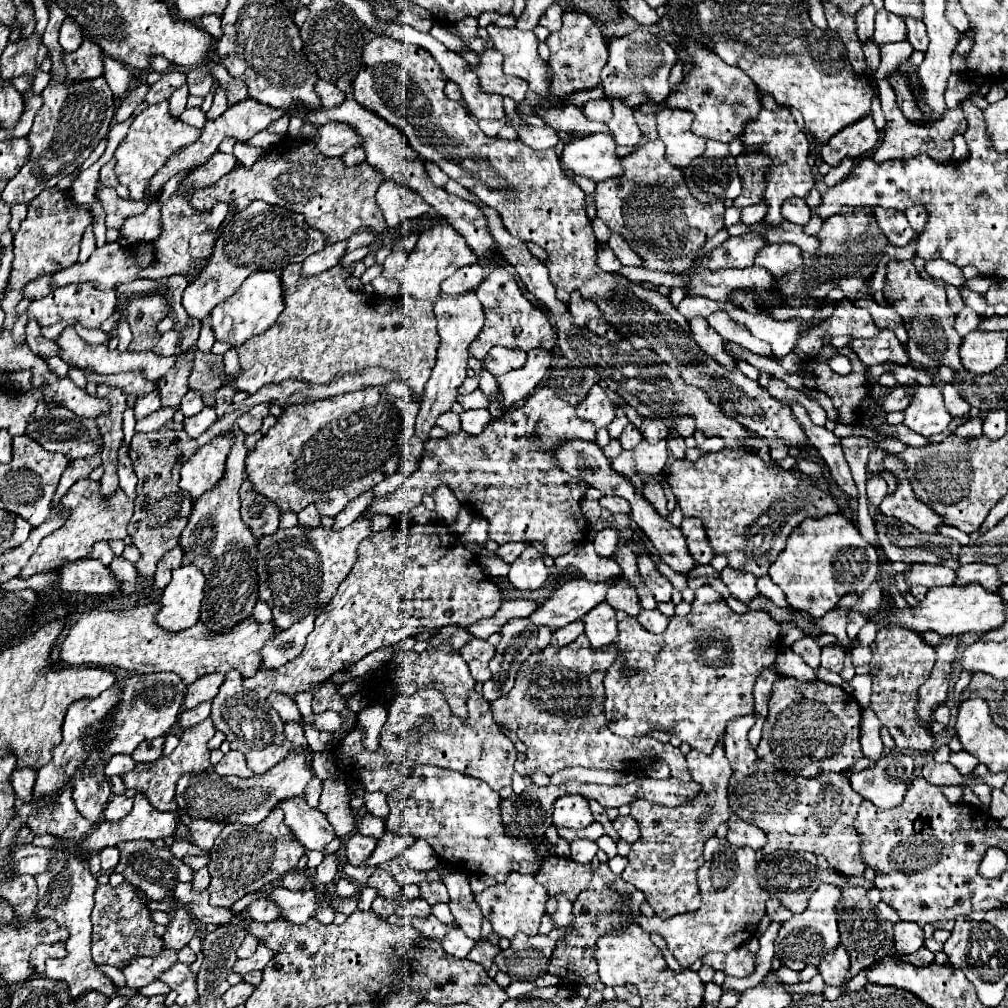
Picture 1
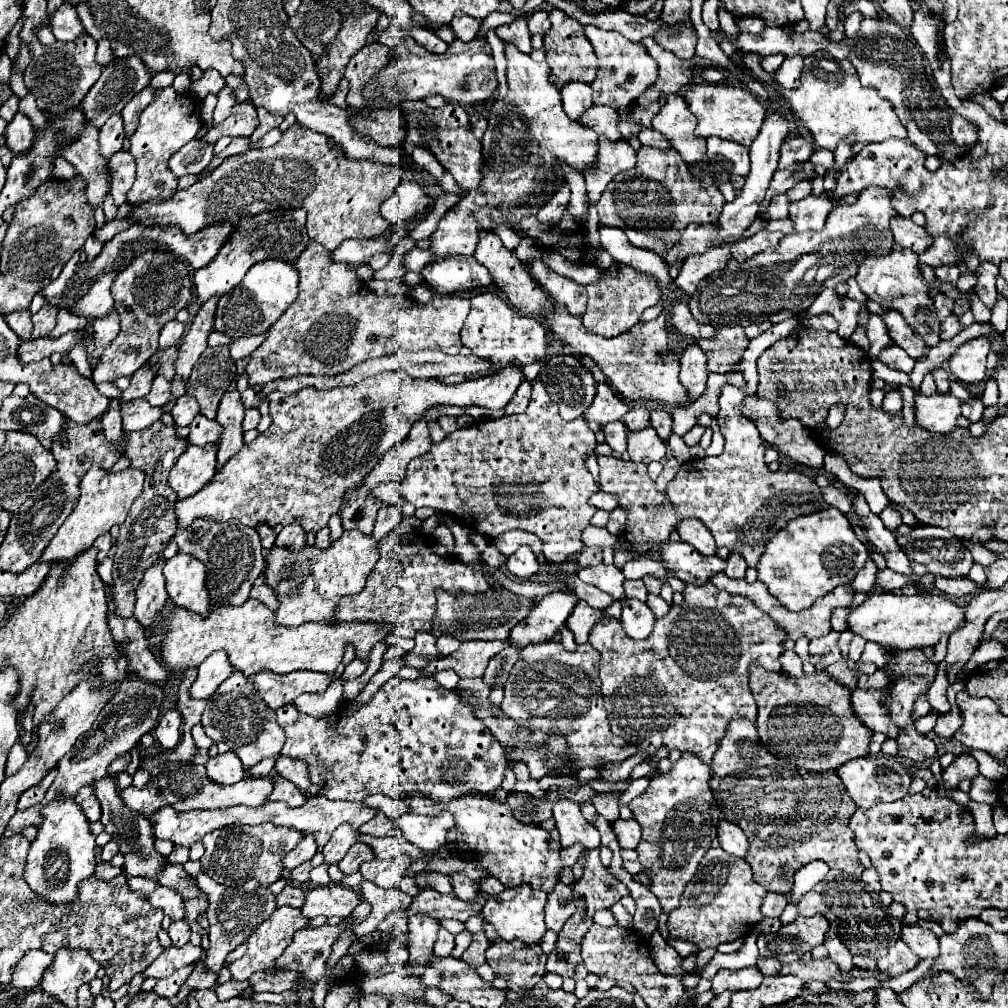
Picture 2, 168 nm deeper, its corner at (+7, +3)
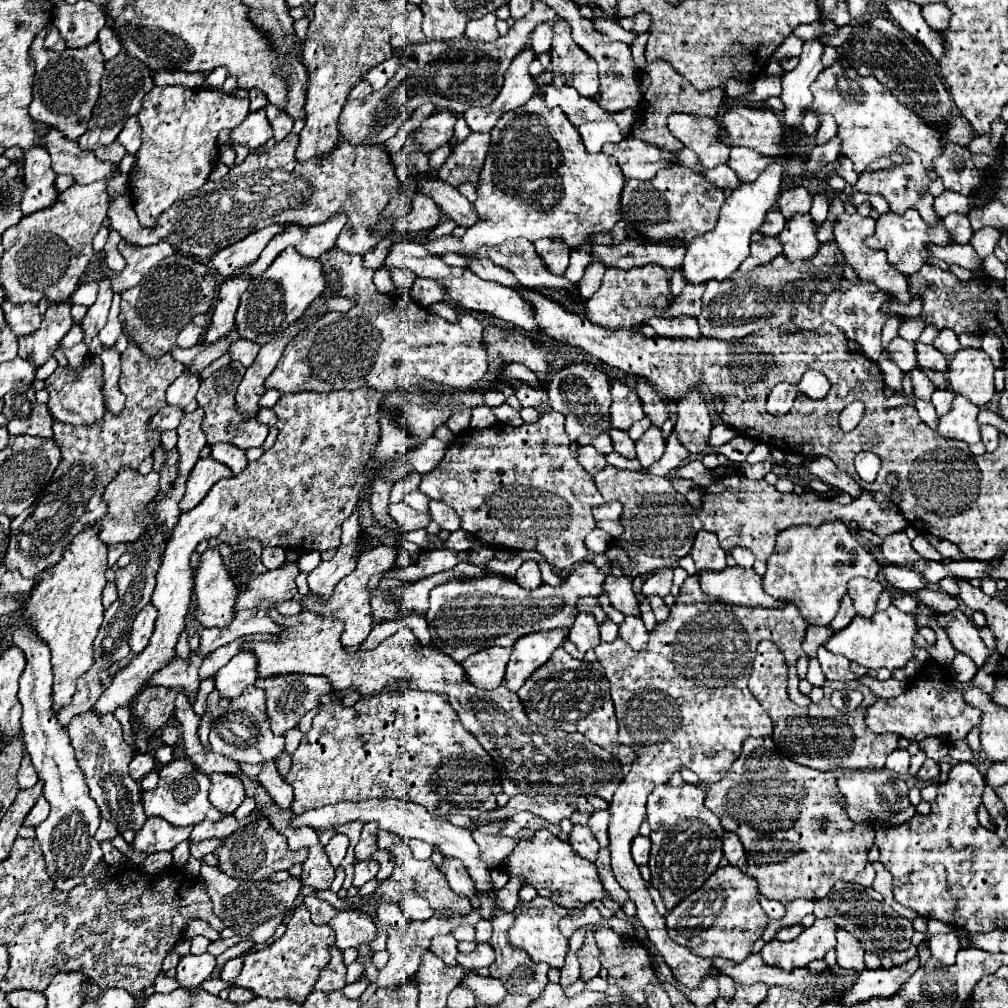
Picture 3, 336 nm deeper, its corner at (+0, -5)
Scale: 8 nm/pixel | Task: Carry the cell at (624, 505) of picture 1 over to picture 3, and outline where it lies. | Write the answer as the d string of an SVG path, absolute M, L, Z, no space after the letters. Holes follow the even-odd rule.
M606 502L602 506L596 506L592 512L596 520L618 520L622 514L622 506L618 502Z

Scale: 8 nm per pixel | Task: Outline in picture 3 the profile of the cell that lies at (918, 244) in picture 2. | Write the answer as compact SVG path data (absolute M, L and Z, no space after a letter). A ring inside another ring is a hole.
M954 244L954 246L934 246L930 248L930 254L934 254L934 258L944 260L946 264L956 264L968 270L980 270L982 268L982 258L976 254L976 250L970 244Z

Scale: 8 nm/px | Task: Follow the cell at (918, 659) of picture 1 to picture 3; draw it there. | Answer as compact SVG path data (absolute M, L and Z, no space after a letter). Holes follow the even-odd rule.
M926 760L924 766L922 766L920 772L918 772L918 778L920 778L920 780L934 780L938 774L940 774L938 762L936 762L936 760Z

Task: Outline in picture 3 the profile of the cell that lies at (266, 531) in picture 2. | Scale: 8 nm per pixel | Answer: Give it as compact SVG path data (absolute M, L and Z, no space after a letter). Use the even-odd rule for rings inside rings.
M278 546L276 548L264 548L262 552L262 562L268 570L276 570L282 566L282 562L286 562L286 552L280 550Z

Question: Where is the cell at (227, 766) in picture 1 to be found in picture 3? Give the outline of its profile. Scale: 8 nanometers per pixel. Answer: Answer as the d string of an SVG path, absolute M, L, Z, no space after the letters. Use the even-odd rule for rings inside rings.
M212 774L210 802L222 812L232 814L244 800L244 786L236 776L230 774Z

